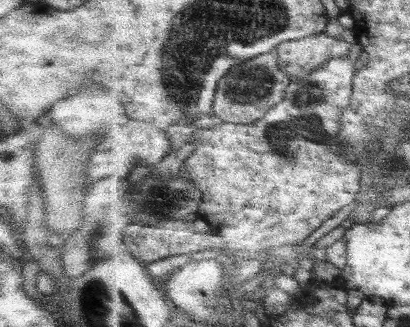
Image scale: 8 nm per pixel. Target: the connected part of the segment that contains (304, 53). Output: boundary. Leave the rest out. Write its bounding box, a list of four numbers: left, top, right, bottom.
[276,33,351,83]

